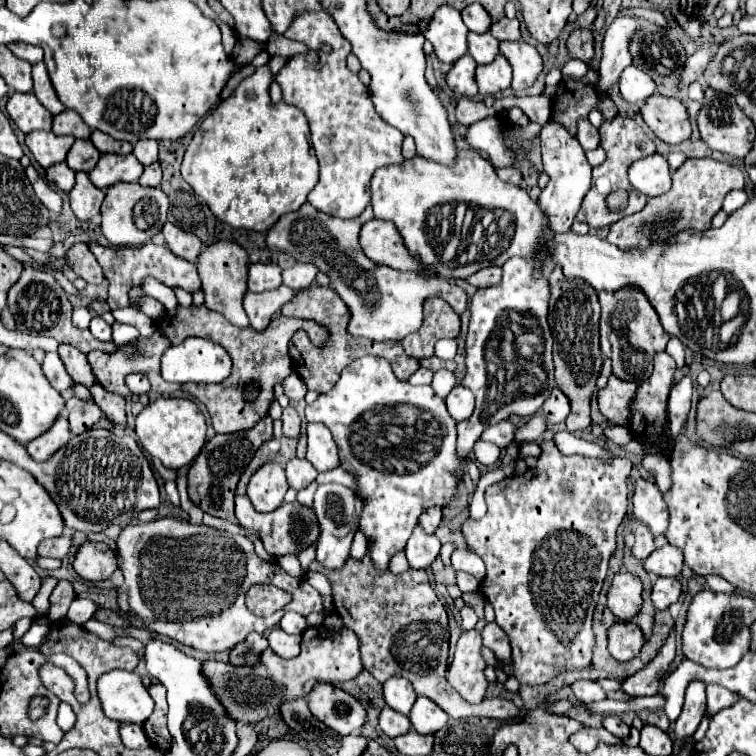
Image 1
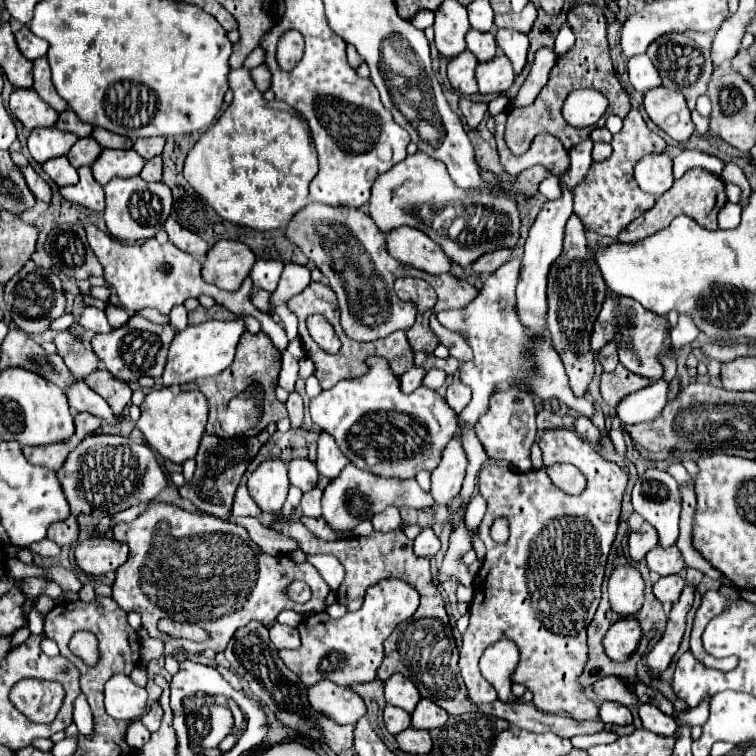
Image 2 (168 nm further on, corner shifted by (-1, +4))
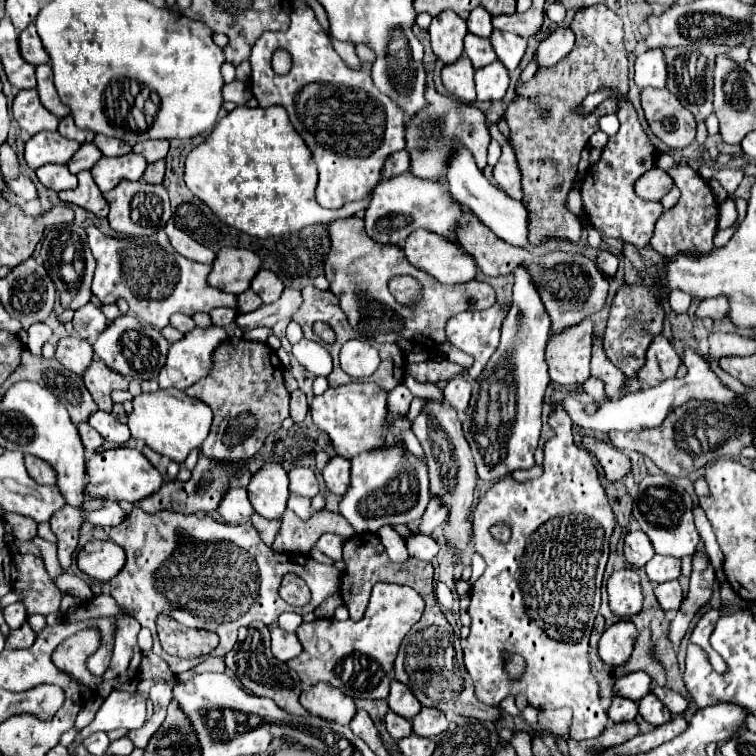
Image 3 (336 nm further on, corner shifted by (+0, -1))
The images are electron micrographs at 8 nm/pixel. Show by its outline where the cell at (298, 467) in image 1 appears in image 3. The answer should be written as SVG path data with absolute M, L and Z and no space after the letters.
M294 467L290 473L290 491L302 497L314 497L318 493L318 479L308 467Z

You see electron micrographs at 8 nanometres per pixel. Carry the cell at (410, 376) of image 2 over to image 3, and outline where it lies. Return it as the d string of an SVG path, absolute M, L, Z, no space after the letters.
M404 385L392 389L388 393L388 413L390 413L390 417L404 417L408 413L412 399L414 399L414 395Z

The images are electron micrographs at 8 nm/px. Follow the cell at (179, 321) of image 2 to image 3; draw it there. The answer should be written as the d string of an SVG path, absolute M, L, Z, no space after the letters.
M174 315L172 317L172 321L170 321L170 325L172 327L176 327L178 331L192 331L196 325L194 325L194 321L192 321L192 317L188 317L188 315Z

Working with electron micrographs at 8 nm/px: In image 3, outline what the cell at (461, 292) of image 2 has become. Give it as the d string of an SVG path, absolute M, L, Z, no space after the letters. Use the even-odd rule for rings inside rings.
M358 217L336 219L330 223L332 249L326 259L326 277L330 281L330 291L340 299L342 311L348 315L352 327L368 339L378 343L396 343L398 339L408 339L414 343L428 345L430 351L446 353L452 363L468 369L472 357L458 347L452 347L446 339L446 323L452 315L460 311L482 311L496 303L496 291L492 285L482 281L468 281L462 285L442 285L432 275L416 269L398 245L382 245L372 241L364 231L364 221ZM394 275L410 275L420 281L422 295L414 303L412 311L400 305L388 289L388 281Z

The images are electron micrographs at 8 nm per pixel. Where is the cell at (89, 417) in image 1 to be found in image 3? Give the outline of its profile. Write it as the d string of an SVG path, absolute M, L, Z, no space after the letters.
M80 423L78 431L80 431L82 443L84 443L84 447L86 447L88 453L96 453L104 445L104 437L94 427L90 427L88 423Z

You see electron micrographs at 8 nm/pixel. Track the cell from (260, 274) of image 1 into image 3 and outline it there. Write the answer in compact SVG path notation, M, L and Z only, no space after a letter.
M260 269L258 275L252 281L252 291L264 301L264 303L274 303L282 295L282 281L268 269Z

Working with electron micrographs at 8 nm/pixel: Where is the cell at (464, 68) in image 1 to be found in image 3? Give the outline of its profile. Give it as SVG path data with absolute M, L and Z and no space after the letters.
M462 55L456 63L446 65L442 69L442 83L448 93L456 95L464 103L476 101L476 91L474 91L474 67L472 61Z

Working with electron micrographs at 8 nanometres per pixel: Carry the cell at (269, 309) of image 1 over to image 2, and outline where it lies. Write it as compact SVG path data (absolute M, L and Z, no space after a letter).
M89 224L85 230L87 230L89 246L93 248L95 256L99 258L99 262L105 268L105 282L115 288L115 292L119 296L119 302L125 310L137 312L141 308L155 308L155 310L159 310L161 314L167 316L175 304L183 304L187 298L197 298L201 294L207 294L211 298L215 298L217 304L231 310L233 314L237 314L237 316L251 314L253 318L257 318L259 324L263 322L261 332L265 332L277 348L281 348L281 350L287 348L285 330L279 324L271 324L271 318L261 316L261 310L257 310L253 306L253 302L251 302L251 288L253 288L251 278L247 278L241 284L239 290L229 294L229 292L219 290L213 284L207 284L201 278L201 262L195 256L191 256L183 250L177 250L171 242L159 244L155 238L151 238L151 240L135 242L135 244L125 244L125 242L115 240L107 232L101 232L93 224Z

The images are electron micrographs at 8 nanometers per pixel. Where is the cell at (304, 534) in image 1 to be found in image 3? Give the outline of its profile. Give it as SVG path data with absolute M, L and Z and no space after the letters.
M230 485L218 505L218 513L224 517L226 523L238 523L240 519L248 519L254 513L254 509L248 501L246 489L238 485Z

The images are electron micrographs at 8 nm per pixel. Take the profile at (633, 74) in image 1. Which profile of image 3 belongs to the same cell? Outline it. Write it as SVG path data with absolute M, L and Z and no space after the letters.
M650 49L636 57L634 81L640 89L644 87L666 87L666 61L662 49Z

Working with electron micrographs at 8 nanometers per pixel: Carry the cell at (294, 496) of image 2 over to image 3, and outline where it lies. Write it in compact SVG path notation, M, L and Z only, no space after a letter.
M293 493L289 496L287 508L304 520L309 519L312 515L311 500Z

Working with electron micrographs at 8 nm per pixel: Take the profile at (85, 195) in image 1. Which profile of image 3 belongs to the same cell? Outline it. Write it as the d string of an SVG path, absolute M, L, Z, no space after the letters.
M80 171L78 173L78 187L72 191L60 191L58 197L64 203L72 203L72 205L80 205L80 207L88 209L98 217L108 215L108 203L104 199L102 191L98 189L98 185L94 183L90 171Z

